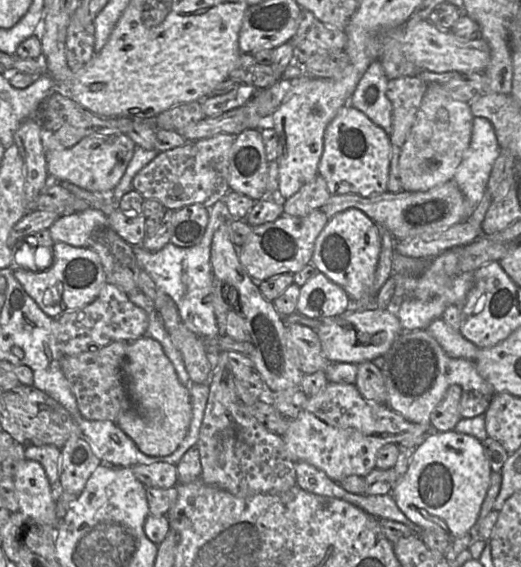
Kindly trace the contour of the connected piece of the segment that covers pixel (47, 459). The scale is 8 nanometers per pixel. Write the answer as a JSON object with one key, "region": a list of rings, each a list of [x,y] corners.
{"region":[[[30,445],[25,447],[25,456],[41,464],[50,482],[53,497],[57,501],[63,492],[60,482],[60,449],[54,445]]]}

